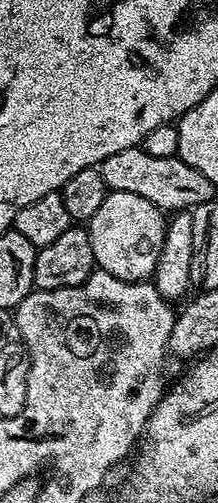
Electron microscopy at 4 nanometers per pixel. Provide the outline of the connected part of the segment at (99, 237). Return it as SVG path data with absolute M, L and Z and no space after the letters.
M108 191L105 201L101 201L101 209L86 224L89 241L93 241L96 268L113 273L113 277L126 283L150 280L157 269L157 257L161 257L166 228L164 212L145 201L145 197Z

